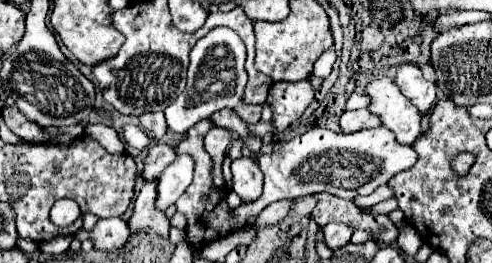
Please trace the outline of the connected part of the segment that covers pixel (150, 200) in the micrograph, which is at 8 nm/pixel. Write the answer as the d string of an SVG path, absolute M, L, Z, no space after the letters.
M158 179L150 181L150 183L144 183L142 191L138 193L138 197L134 201L134 213L128 219L128 225L130 225L130 231L138 231L138 229L150 227L150 229L156 229L158 235L168 237L170 221L156 207L156 195L158 195L156 193L156 185L158 185Z

